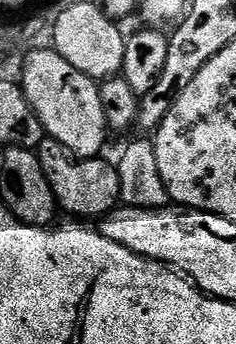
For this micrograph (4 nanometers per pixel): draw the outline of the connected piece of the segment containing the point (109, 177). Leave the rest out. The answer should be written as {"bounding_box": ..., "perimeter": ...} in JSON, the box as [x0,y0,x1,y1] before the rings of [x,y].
{"bounding_box":[37,138,119,218],"perimeter":[[[49,138],[42,141],[37,148],[40,166],[44,166],[44,174],[50,179],[54,195],[58,197],[61,207],[70,212],[83,212],[86,216],[101,218],[107,212],[119,207],[118,169],[103,158],[79,158],[70,155],[70,151],[60,142]]]}

